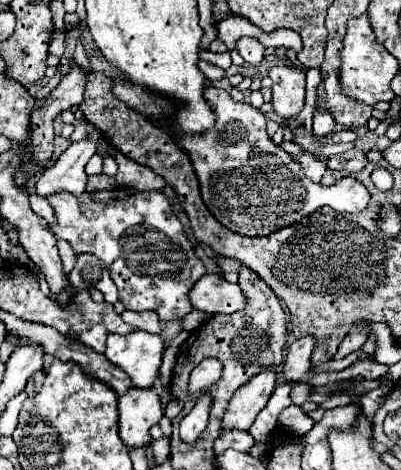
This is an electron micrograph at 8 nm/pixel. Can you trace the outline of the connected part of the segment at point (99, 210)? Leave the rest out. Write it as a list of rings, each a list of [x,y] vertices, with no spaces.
[[[110,190],[110,192],[84,192],[80,196],[72,196],[68,192],[52,194],[50,206],[54,208],[56,222],[48,228],[54,232],[58,240],[66,240],[76,254],[90,252],[104,260],[108,272],[118,288],[120,302],[128,310],[154,310],[162,322],[170,322],[174,318],[184,318],[194,310],[188,290],[206,274],[204,264],[196,258],[192,244],[188,242],[184,228],[178,216],[172,212],[170,202],[158,190],[152,192],[134,192],[134,190]]]

